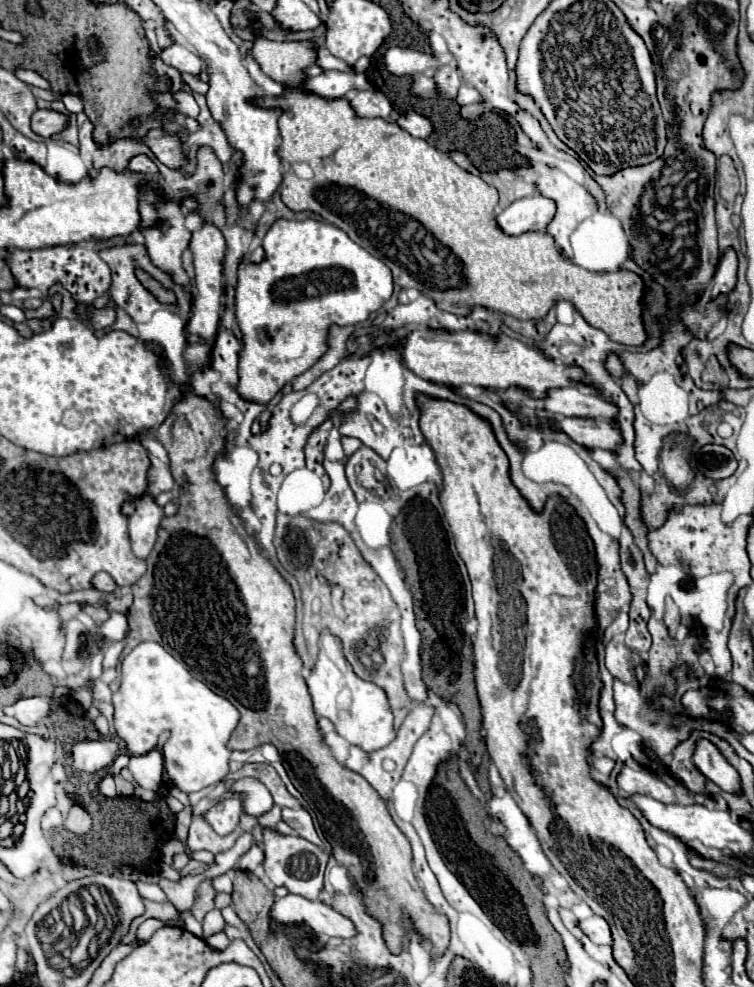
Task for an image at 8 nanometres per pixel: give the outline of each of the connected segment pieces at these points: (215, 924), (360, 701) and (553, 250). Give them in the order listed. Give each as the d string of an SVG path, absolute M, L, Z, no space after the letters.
M210 910L208 914L206 914L206 918L204 918L204 934L202 934L202 938L208 938L210 934L214 934L214 932L220 932L224 928L224 918L222 918L222 914L220 914L220 910Z
M328 628L320 632L318 658L306 678L306 684L314 702L314 712L318 716L328 718L334 724L336 732L342 738L346 738L350 744L366 752L376 752L376 748L386 748L396 738L394 714L388 704L388 696L384 688L360 680L360 676L352 672L352 664L348 664L340 640L336 640L336 636L328 632Z
M284 92L284 96L256 96L256 100L252 100L252 104L256 104L258 108L280 108L282 110L280 120L278 120L280 138L282 138L282 142L278 146L278 156L280 156L280 164L284 168L284 178L282 178L282 184L278 188L282 202L292 212L314 212L314 214L322 216L322 220L344 230L356 244L366 248L374 258L382 260L392 270L396 286L420 290L426 298L434 300L436 306L444 312L466 314L466 312L472 312L472 308L482 306L482 308L488 308L494 312L514 316L518 320L544 320L548 310L556 302L566 300L566 302L574 304L574 308L584 316L584 320L588 320L588 324L606 332L610 340L624 344L624 346L642 346L646 342L648 334L644 330L644 318L642 318L642 314L644 314L644 302L642 300L644 300L646 286L638 274L628 272L628 270L588 272L588 270L576 266L574 262L570 262L564 256L564 252L560 252L560 248L556 248L556 242L552 240L552 236L548 236L548 232L524 232L524 236L504 236L504 232L500 232L500 228L496 228L496 206L498 206L496 188L486 184L480 176L474 176L468 170L460 168L448 154L436 150L426 140L414 138L412 134L402 130L396 122L390 122L386 118L362 118L362 116L358 116L354 112L354 108L350 106L348 98L344 98L344 100L320 100L320 96L304 96L304 92Z

